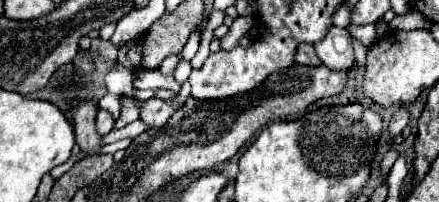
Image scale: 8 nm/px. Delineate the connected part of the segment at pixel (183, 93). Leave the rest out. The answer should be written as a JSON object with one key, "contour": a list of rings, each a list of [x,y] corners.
{"contour":[[[186,81],[180,89],[180,93],[170,99],[170,101],[160,101],[160,99],[148,99],[142,109],[140,109],[140,119],[152,127],[152,129],[160,129],[164,127],[164,123],[170,121],[170,117],[176,113],[178,107],[184,105],[184,101],[190,97],[190,83]]]}

